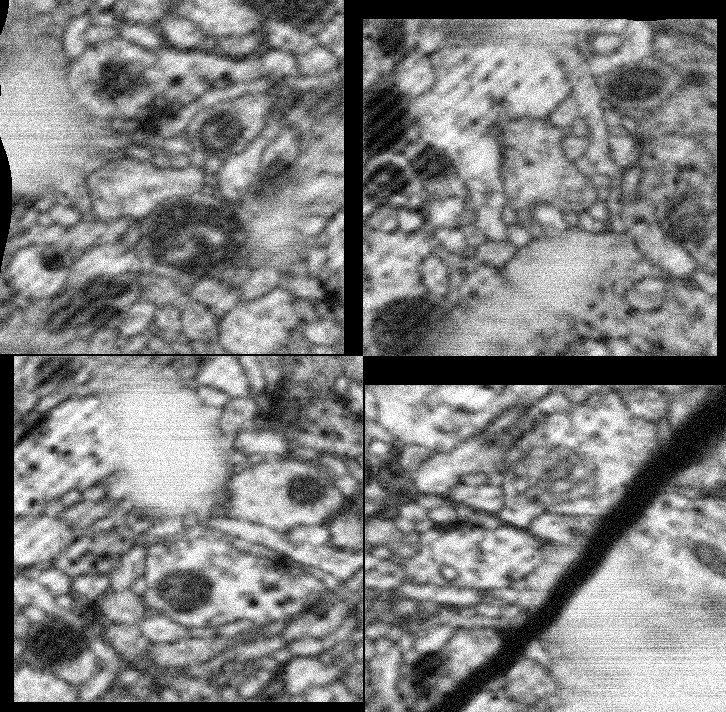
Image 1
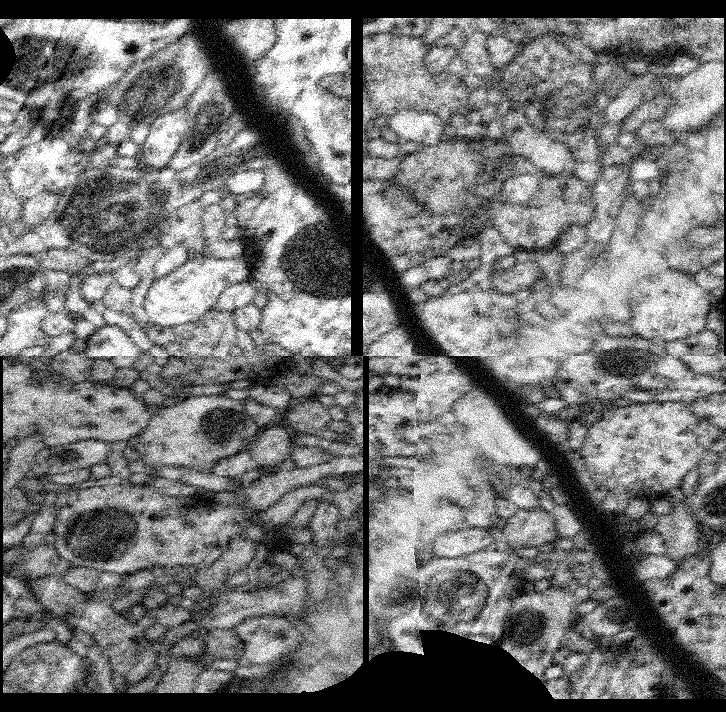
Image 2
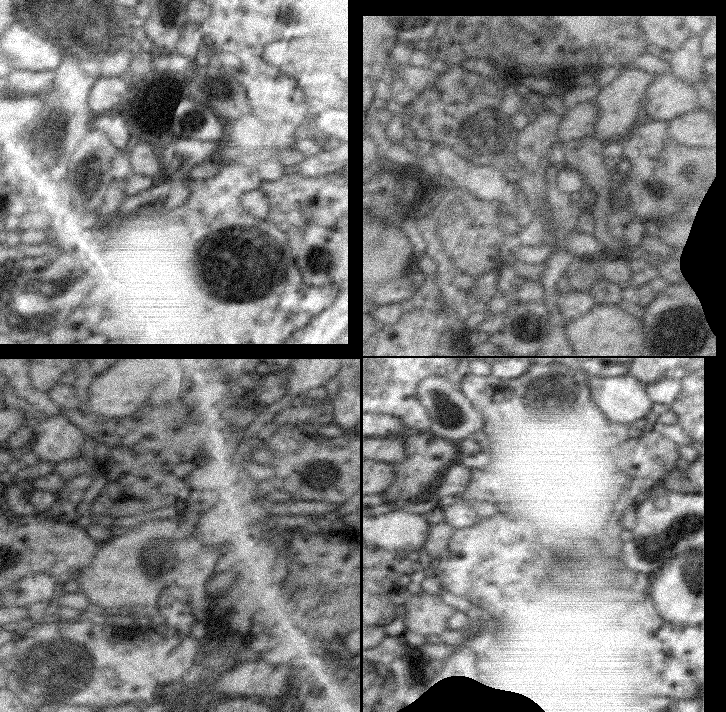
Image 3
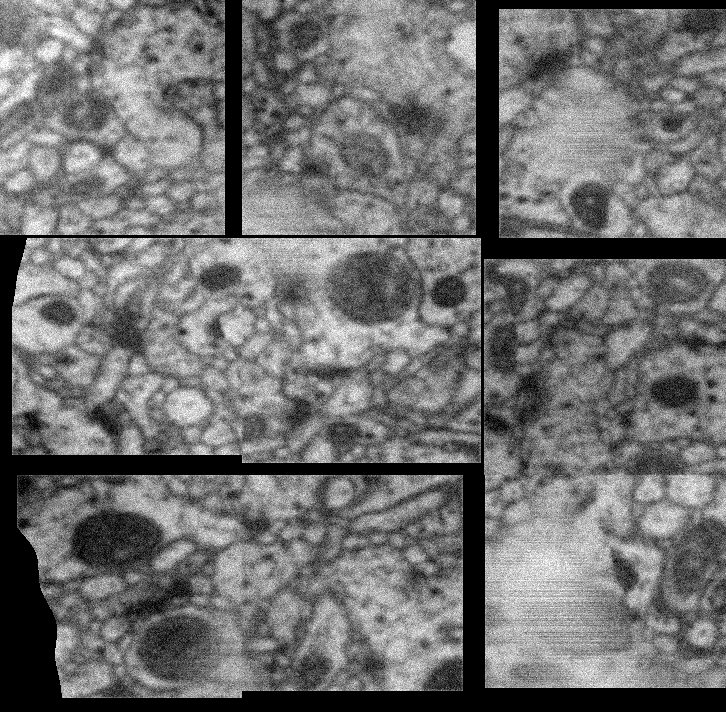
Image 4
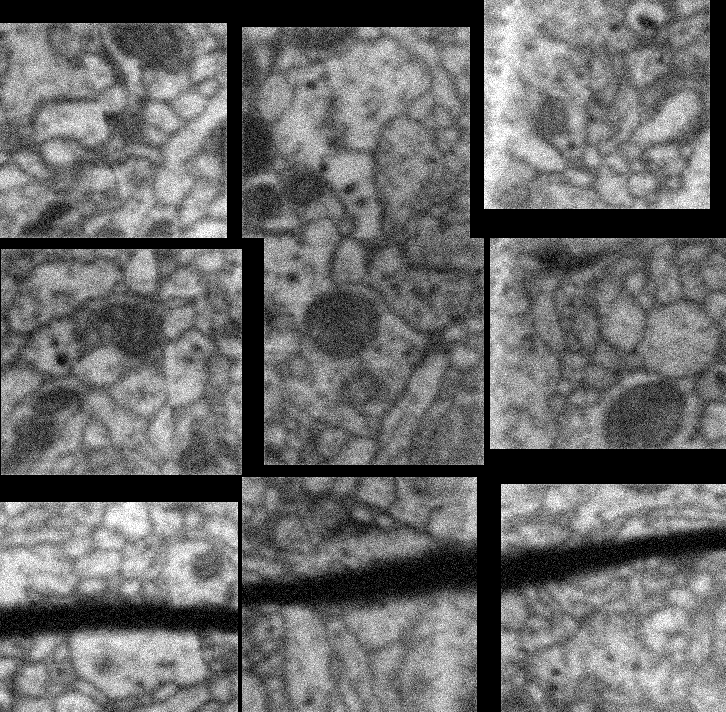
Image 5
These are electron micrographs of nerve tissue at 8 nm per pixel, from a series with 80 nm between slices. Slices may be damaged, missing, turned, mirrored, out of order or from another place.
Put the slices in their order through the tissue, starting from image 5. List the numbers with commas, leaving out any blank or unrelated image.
5, 1, 2, 3, 4

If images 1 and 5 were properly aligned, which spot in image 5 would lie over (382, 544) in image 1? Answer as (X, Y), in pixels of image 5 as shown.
(289, 546)

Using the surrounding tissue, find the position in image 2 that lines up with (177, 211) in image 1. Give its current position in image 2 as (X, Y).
(94, 188)

